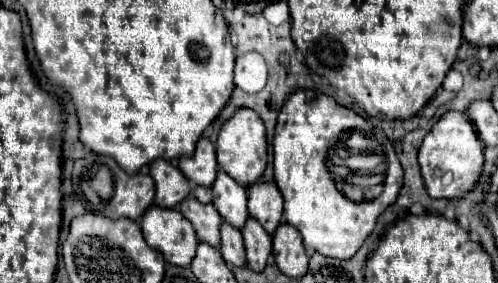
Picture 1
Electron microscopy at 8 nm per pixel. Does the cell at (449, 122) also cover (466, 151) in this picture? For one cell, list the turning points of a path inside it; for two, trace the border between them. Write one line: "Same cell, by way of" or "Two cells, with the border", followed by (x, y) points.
Same cell, by way of (467, 131)

